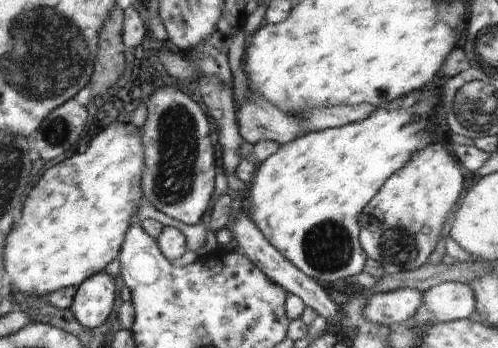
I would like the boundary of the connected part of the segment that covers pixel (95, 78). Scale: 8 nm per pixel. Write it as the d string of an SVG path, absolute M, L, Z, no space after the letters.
M119 7L107 17L103 32L100 32L99 57L96 60L95 75L92 76L92 84L89 85L94 96L104 94L110 90L112 84L122 76L124 72L126 48L123 44L122 30L124 22L123 10Z

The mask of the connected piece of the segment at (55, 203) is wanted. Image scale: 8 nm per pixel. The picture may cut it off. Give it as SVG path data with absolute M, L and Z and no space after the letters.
M112 124L108 128L104 128L98 136L92 138L87 148L82 153L75 153L71 158L48 168L42 178L39 178L32 188L32 192L28 194L26 207L23 210L23 216L16 222L16 228L12 228L12 233L7 237L6 255L3 257L4 266L4 282L8 284L11 291L12 288L18 288L22 294L30 294L30 296L48 296L52 292L56 292L68 287L80 287L92 276L98 275L100 270L104 270L114 258L118 256L118 252L122 251L123 244L126 242L127 233L131 229L131 225L136 223L138 216L138 202L142 198L142 190L140 188L140 180L143 180L143 173L146 171L146 150L143 146L143 134L141 130L128 124Z

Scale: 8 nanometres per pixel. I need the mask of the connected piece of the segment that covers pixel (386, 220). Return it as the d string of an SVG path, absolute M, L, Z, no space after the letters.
M434 142L428 144L424 151L416 152L416 155L404 164L403 169L397 171L392 176L392 180L388 180L388 188L384 188L384 192L380 192L380 196L376 196L376 200L368 204L368 212L364 212L364 220L359 220L360 228L364 228L364 236L360 236L360 244L364 244L364 253L368 258L380 262L387 274L412 271L423 267L431 260L430 254L438 238L441 238L440 230L448 214L457 207L456 202L458 198L461 198L460 194L464 190L462 184L464 184L462 170L444 146Z

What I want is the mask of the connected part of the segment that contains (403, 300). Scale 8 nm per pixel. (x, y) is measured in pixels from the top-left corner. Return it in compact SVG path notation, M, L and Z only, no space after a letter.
M404 288L372 294L362 310L363 322L376 322L385 326L400 326L416 315L423 306L424 291Z

